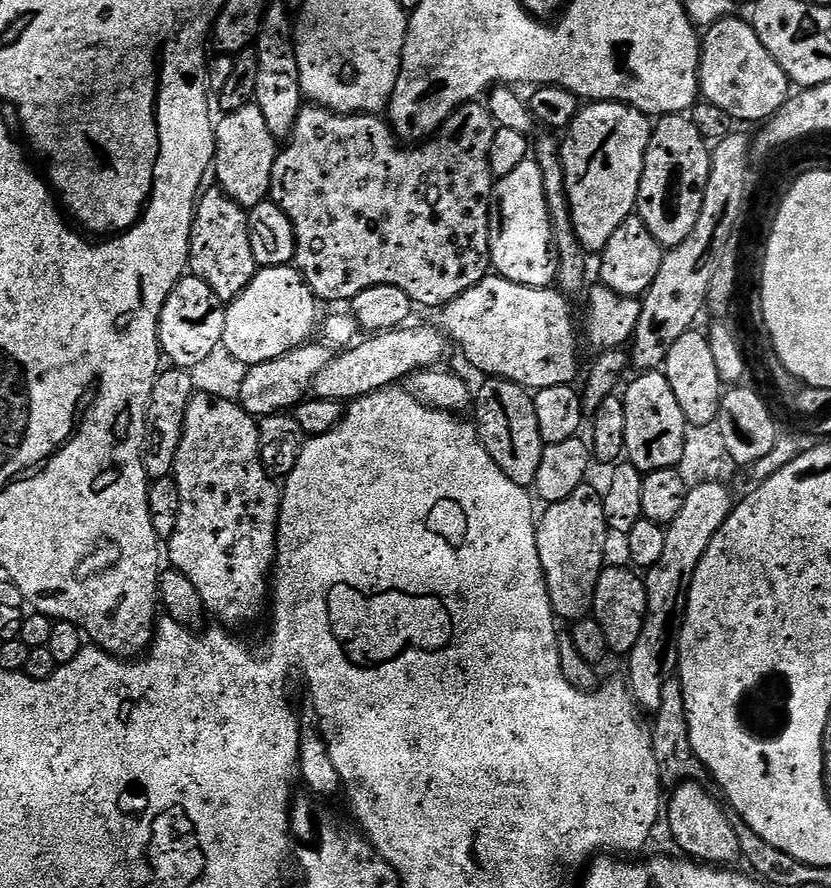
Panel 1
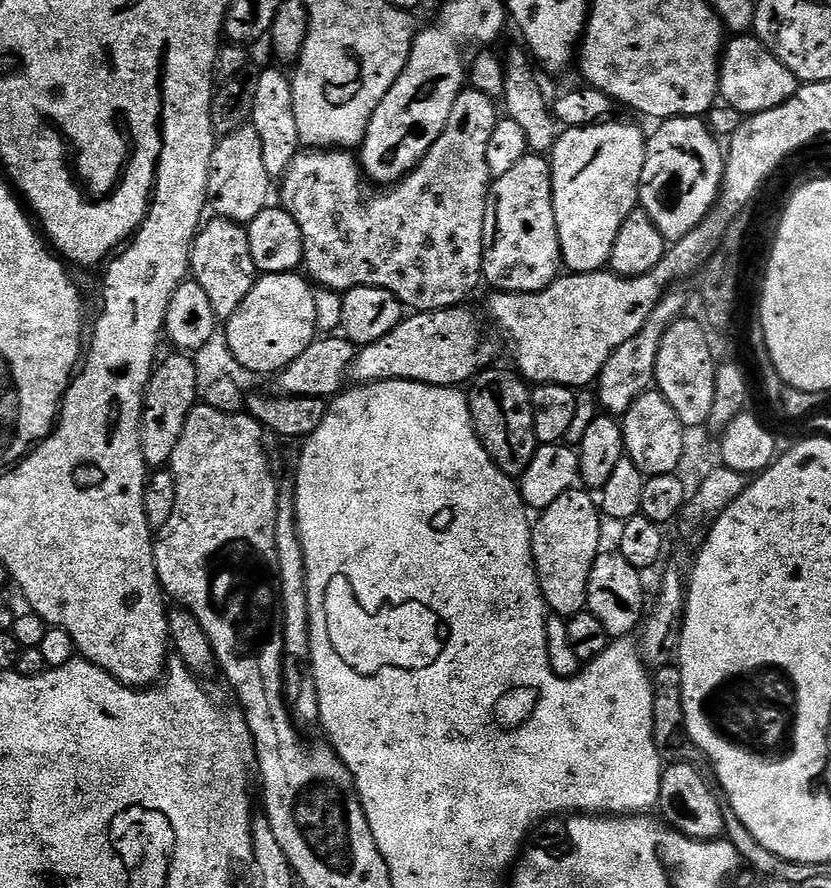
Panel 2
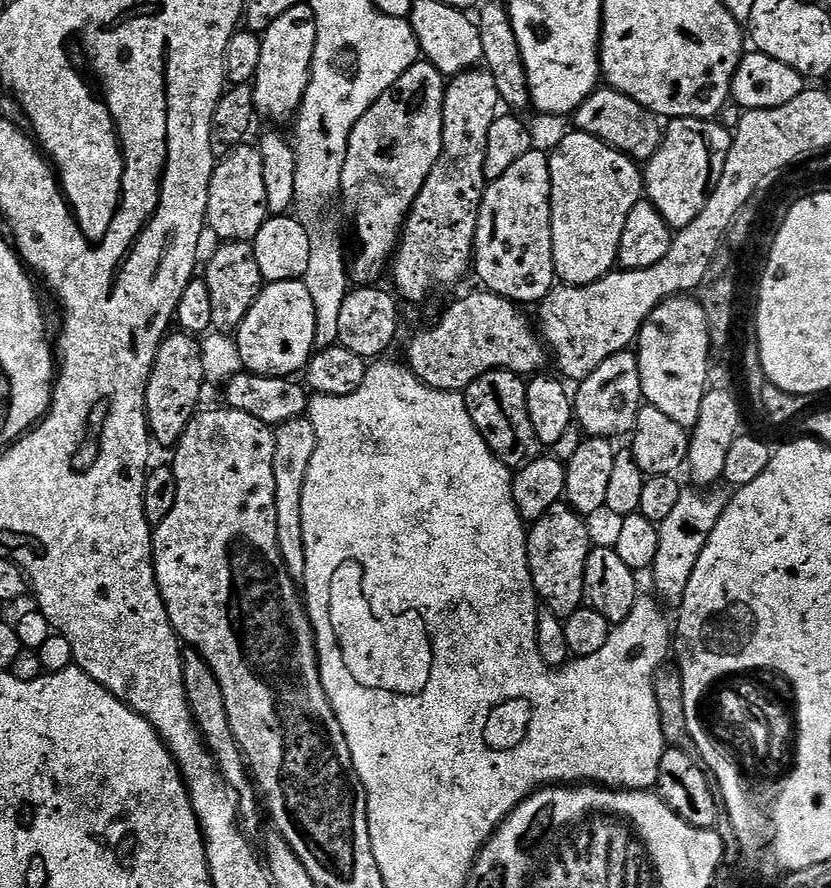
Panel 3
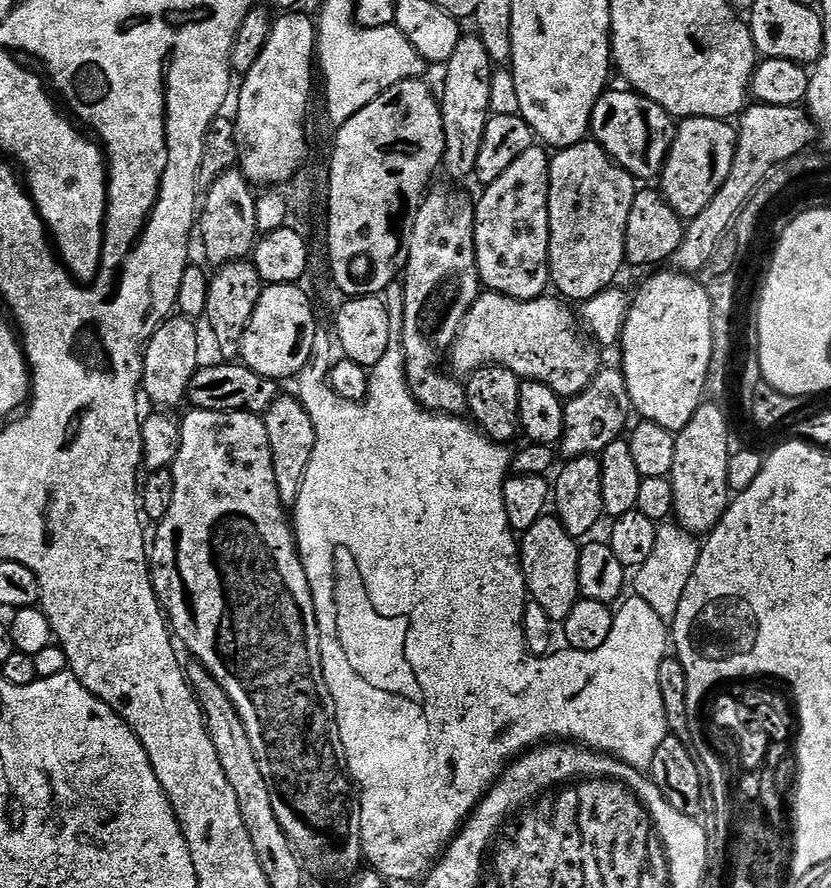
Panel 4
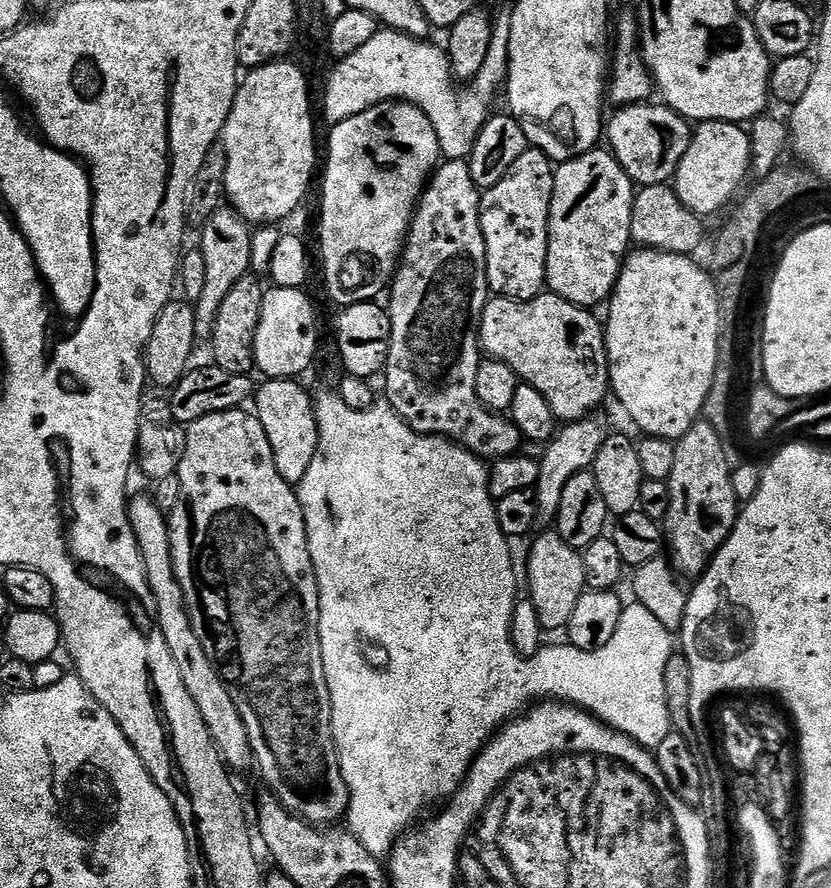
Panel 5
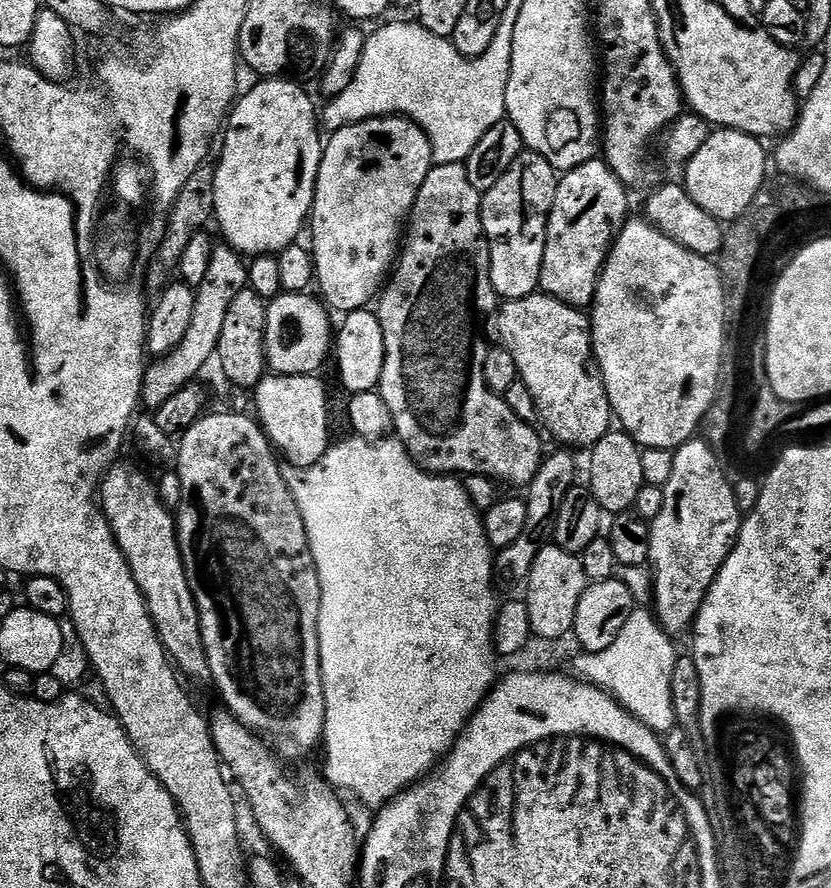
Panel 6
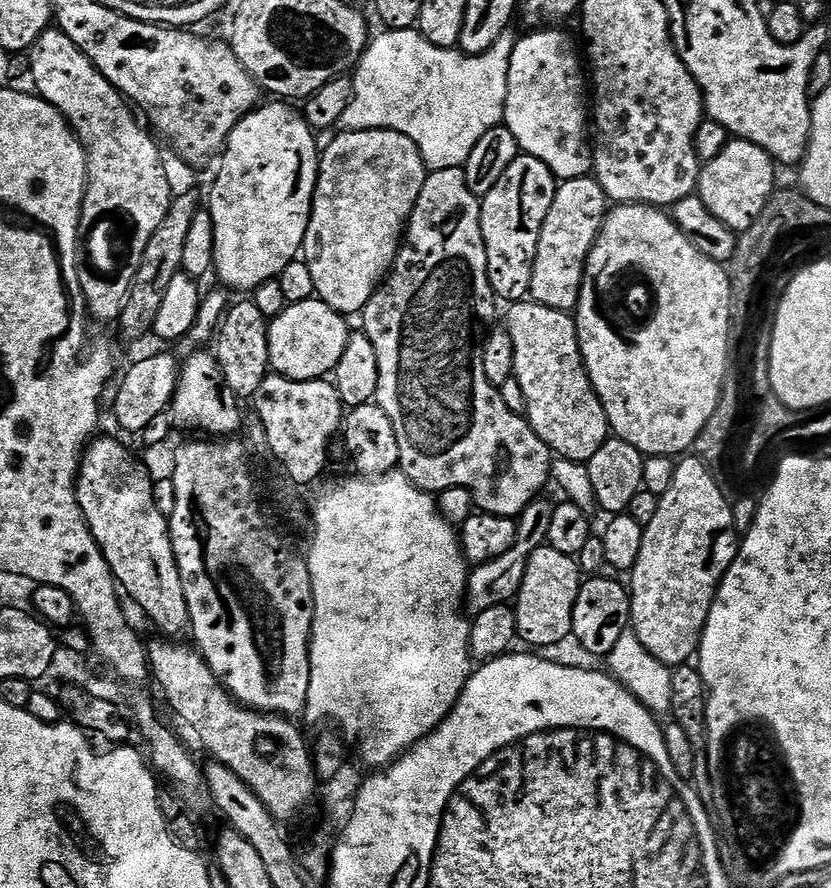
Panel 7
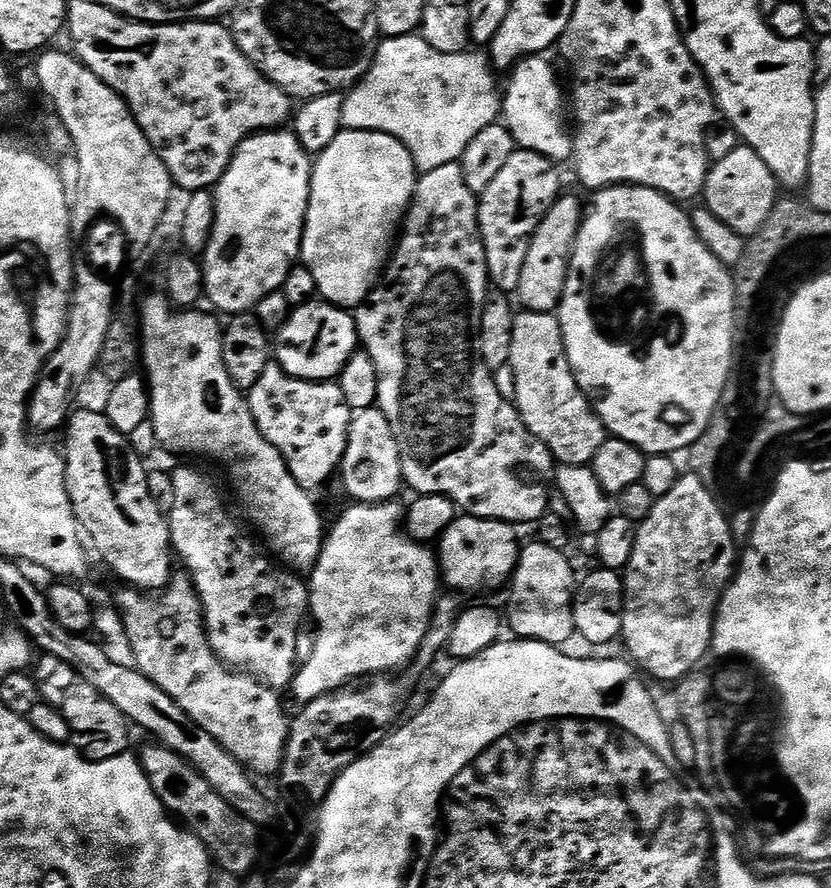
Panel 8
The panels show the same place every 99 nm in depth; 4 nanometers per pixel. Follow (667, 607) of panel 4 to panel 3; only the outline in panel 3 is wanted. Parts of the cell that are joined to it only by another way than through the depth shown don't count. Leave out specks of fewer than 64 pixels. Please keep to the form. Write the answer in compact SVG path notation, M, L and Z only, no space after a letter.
M695 486L683 487L678 496L677 505L673 512L660 525L658 540L658 555L650 569L650 575L654 578L654 584L659 593L657 595L672 607L679 607L682 598L685 596L686 585L698 562L698 555L705 549L714 526L726 510L726 506L732 500L733 491L726 486L714 486L702 490Z

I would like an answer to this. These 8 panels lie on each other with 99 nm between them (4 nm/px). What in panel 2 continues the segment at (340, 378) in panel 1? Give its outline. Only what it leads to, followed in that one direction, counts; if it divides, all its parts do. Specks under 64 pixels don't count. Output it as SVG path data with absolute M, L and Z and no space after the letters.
M461 306L437 312L418 312L401 320L397 328L386 334L386 338L378 338L378 342L363 345L357 351L351 375L357 376L364 384L376 384L376 386L383 385L386 380L413 380L443 388L454 388L464 386L464 383L467 385L477 373L493 363L491 360L492 344L480 329L479 318L468 309L468 306Z

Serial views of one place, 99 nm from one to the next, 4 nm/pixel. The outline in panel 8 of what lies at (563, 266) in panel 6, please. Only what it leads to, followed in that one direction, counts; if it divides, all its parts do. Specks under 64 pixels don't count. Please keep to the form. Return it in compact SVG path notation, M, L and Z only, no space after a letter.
M561 195L551 210L542 218L538 230L532 235L530 250L526 250L526 266L522 266L522 278L518 282L514 296L519 307L529 312L555 313L561 307L560 291L565 291L564 271L570 268L570 257L576 243L576 234L582 219L582 206L576 196Z

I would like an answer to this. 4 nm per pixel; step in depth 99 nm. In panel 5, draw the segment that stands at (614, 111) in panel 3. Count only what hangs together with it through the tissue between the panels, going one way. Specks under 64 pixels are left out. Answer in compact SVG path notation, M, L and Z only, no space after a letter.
M663 102L626 104L617 107L615 111L606 120L606 144L608 140L607 147L622 170L626 170L633 185L669 183L675 177L686 150L690 150L693 125Z

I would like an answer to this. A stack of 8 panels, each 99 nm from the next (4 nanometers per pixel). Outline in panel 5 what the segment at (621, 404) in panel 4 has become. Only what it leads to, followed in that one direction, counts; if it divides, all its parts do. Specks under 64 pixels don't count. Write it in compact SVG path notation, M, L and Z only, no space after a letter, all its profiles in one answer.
M591 416L586 419L565 423L543 449L540 456L539 476L533 492L536 496L536 523L546 528L555 523L562 493L566 490L566 483L570 482L574 474L591 469L595 462L602 442L607 440L608 430L603 424Z

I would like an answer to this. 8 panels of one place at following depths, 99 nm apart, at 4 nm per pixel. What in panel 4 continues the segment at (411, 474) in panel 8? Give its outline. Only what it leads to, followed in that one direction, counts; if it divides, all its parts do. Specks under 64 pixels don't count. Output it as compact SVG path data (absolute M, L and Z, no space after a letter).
M433 187L425 196L420 204L416 217L410 221L410 231L406 237L408 246L408 264L404 267L402 273L402 284L404 280L404 325L398 328L398 344L404 354L404 373L408 379L408 389L412 391L412 397L419 402L422 407L430 412L438 412L441 414L460 414L468 407L468 390L463 383L460 384L455 375L449 374L440 363L445 363L446 357L452 351L452 343L458 338L462 322L466 318L466 314L474 306L476 299L482 294L482 285L480 283L480 275L478 274L478 258L476 257L476 243L474 242L474 234L476 233L476 205L473 197L468 197L466 193L459 192L456 188L436 188Z

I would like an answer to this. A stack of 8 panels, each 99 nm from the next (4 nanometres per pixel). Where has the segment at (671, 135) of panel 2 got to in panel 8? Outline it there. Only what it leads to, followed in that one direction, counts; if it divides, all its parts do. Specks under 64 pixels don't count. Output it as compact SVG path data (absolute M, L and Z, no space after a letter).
M747 146L734 150L734 154L715 161L709 167L708 181L704 183L702 193L702 200L707 208L718 218L722 218L722 222L726 222L730 230L745 238L751 238L758 230L762 230L777 199L778 185L775 174L770 170L770 166L766 166L766 162L762 162L762 158L758 158L754 149Z

